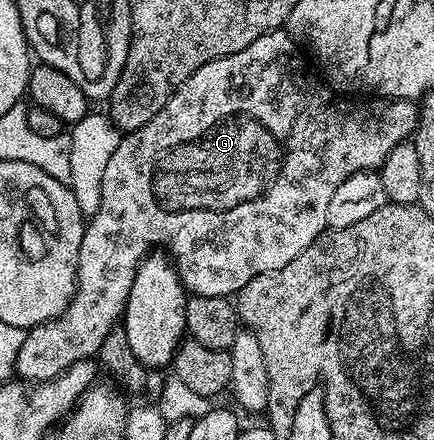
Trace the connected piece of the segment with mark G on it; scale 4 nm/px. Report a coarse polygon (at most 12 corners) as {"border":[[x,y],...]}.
{"border":[[278,29],[128,132],[33,385],[96,356],[137,266],[233,297],[413,135]]}

